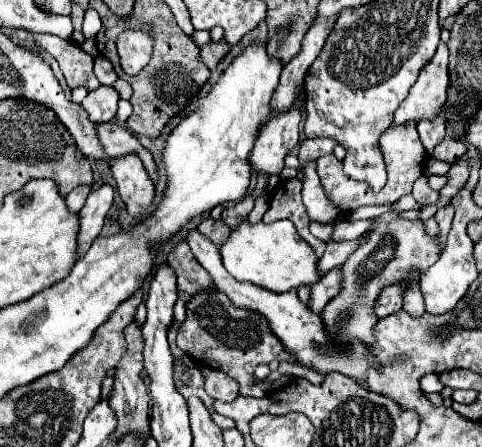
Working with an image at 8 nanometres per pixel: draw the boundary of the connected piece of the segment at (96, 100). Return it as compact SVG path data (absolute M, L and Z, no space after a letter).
M100 86L98 90L88 92L88 96L82 100L82 108L88 112L88 118L94 124L112 122L118 110L118 92L112 86Z

